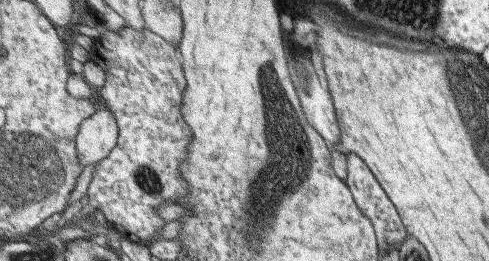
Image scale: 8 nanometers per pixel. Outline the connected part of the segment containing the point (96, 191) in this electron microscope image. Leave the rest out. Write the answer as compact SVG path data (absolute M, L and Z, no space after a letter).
M128 26L120 33L106 30L101 36L96 36L94 46L89 52L88 57L90 60L96 61L96 63L102 65L102 67L108 71L108 85L106 85L104 89L101 89L101 95L107 102L107 107L116 114L122 135L119 141L120 145L112 152L112 155L96 165L95 173L88 191L90 205L97 209L101 209L107 215L108 221L116 230L122 233L124 237L131 239L136 243L144 244L152 238L160 239L160 237L163 236L163 229L166 227L168 221L159 214L159 209L164 204L177 203L181 197L189 194L189 183L184 177L182 167L185 161L188 160L191 143L195 135L191 125L187 122L187 118L184 119L185 115L182 111L182 103L186 101L186 93L189 88L189 79L187 78L187 69L185 68L185 59L183 57L181 45L173 44L162 36L152 36L147 30L143 32Z

